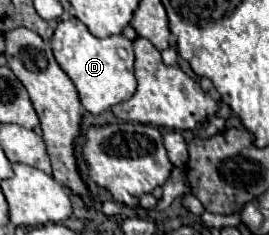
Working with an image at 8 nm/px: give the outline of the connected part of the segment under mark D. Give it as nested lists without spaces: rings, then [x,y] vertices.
[[[70,17],[60,21],[54,35],[52,35],[52,51],[62,67],[62,71],[72,79],[80,103],[88,113],[104,113],[116,103],[128,101],[136,91],[136,77],[134,77],[134,51],[132,41],[122,35],[110,35],[104,39],[94,37],[82,21]]]

